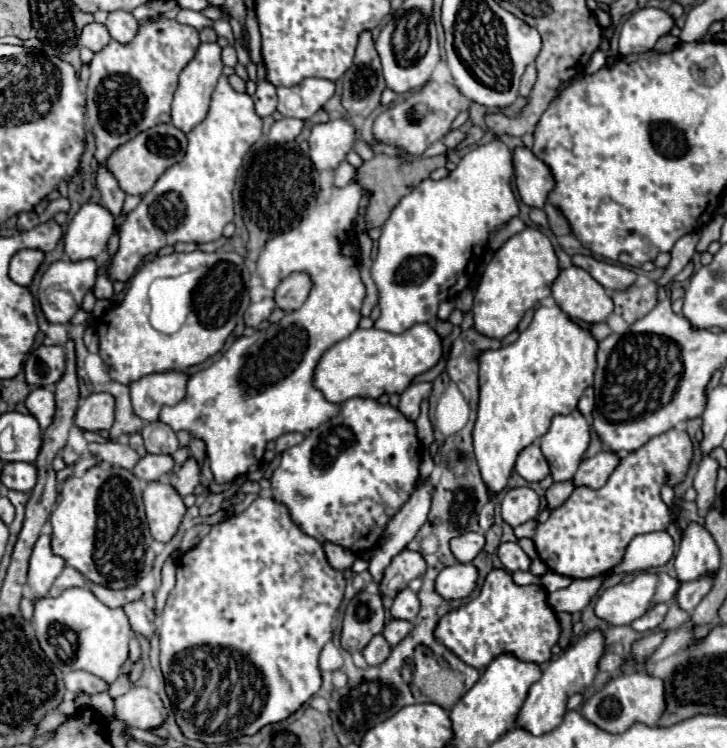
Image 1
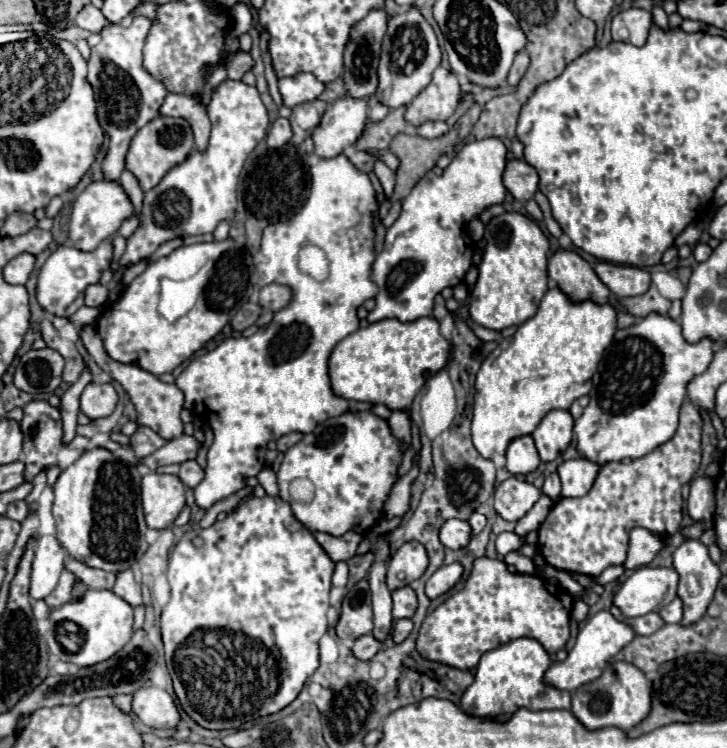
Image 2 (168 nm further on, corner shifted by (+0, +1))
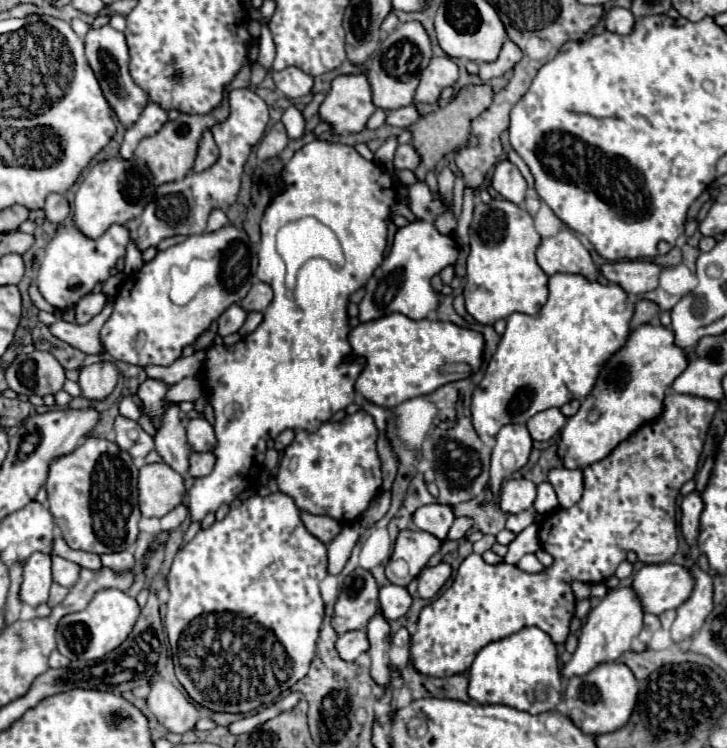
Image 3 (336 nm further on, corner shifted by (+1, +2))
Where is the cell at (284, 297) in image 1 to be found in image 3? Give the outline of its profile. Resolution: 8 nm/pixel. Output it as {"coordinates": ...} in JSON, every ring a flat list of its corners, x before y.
{"coordinates":[[255,281,251,291,247,293,247,297,241,301,241,307,245,311,265,311,265,307,271,303,273,299,273,291,267,283]]}

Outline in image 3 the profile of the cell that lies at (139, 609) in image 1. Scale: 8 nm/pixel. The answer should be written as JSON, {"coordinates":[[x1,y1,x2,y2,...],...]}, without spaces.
{"coordinates":[[119,551,119,553,103,553,101,563,105,567,115,567,115,571,123,571,123,567,135,567,135,559,129,551]]}

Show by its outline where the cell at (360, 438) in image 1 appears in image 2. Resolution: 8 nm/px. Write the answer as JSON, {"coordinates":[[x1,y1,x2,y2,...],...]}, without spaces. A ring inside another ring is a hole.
{"coordinates":[[344,412,338,418,326,420,320,424,314,432,306,434,300,444,288,448,284,452,282,466,278,470,278,488,280,498,290,502,294,516,314,534,314,532,326,532,332,536,344,536,348,530,354,530,362,536,372,532,372,528,384,518,384,504,390,496,392,486,398,482,398,468,402,464,402,450,400,440,392,434,388,428,388,422,372,412],[296,478,308,478,314,482,316,492,314,500,304,504,296,502,290,496,290,482]]}

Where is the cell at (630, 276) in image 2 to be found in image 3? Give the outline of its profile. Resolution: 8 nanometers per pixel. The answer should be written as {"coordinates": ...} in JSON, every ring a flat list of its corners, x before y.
{"coordinates":[[615,261,601,265,607,281,621,285,627,293,643,295,659,285,661,267,651,261]]}

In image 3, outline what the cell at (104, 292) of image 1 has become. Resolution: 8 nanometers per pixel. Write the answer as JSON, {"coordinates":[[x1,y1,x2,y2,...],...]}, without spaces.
{"coordinates":[[89,293,75,305,75,323,87,323,101,313,107,297,103,293]]}

